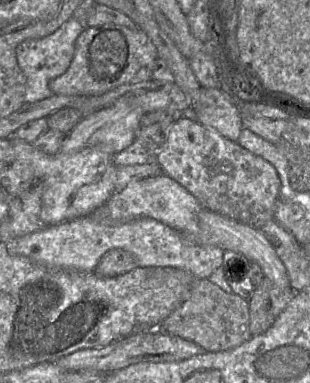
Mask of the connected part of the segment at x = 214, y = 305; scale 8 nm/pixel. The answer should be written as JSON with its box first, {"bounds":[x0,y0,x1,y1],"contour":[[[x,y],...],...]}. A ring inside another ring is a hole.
{"bounds":[158,279,252,352],"contour":[[[197,279],[188,298],[161,322],[158,330],[193,342],[206,352],[220,352],[236,348],[252,336],[249,329],[248,301],[228,294],[209,279]]]}

